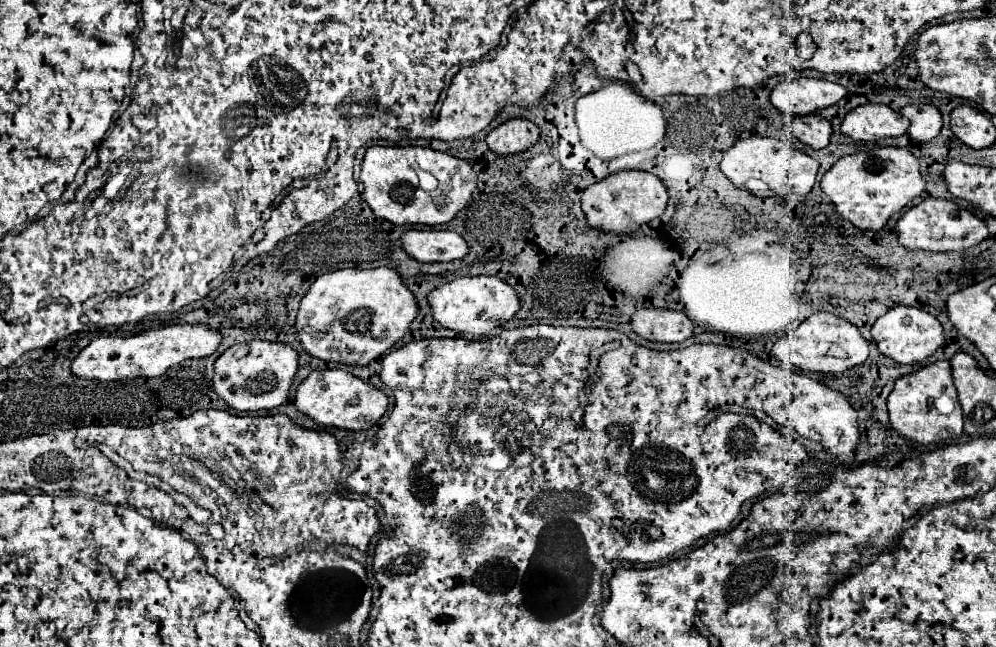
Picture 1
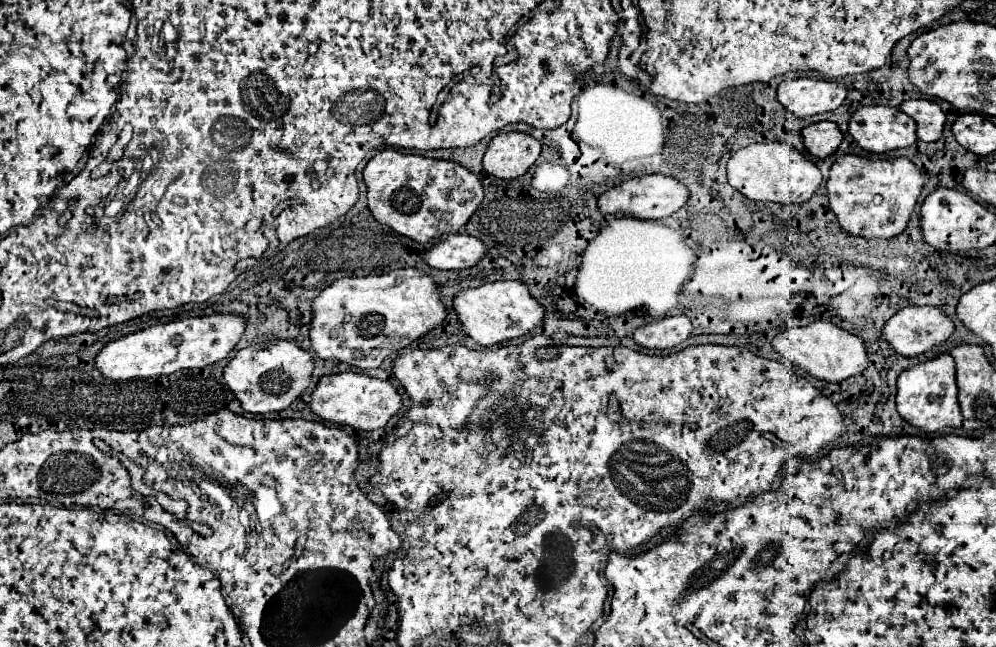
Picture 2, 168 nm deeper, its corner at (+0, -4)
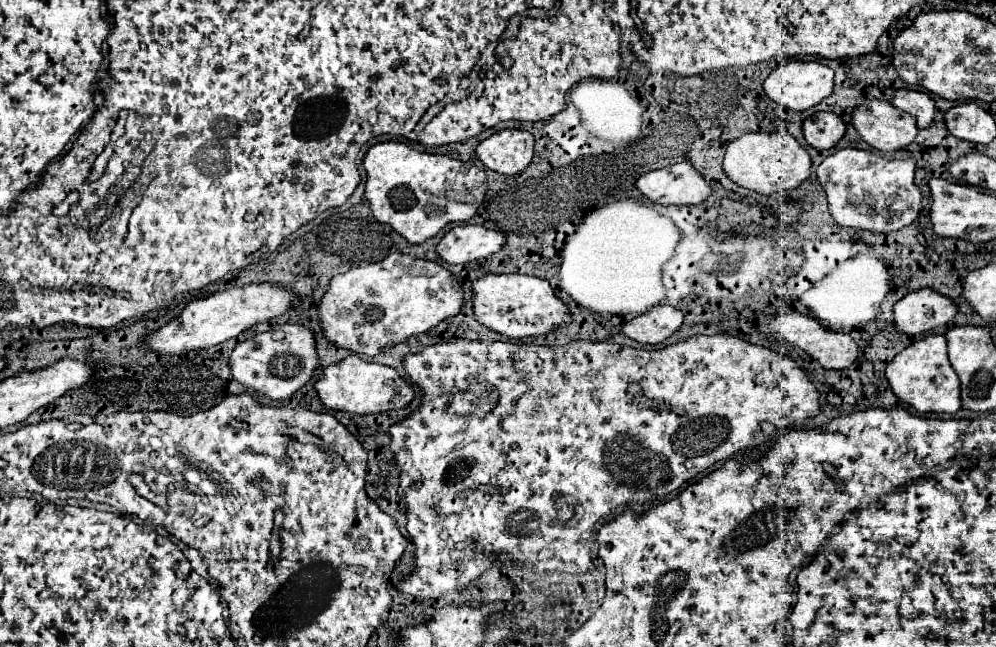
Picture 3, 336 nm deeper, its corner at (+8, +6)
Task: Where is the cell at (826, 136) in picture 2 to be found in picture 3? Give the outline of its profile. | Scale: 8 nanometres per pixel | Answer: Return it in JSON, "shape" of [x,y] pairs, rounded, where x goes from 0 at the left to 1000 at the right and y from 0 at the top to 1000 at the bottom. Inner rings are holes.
{"shape":[[[817,175],[815,181],[811,181],[805,193],[807,199],[807,215],[811,224],[815,224],[817,230],[835,230],[847,209],[849,193],[847,187],[837,178],[837,175]]]}

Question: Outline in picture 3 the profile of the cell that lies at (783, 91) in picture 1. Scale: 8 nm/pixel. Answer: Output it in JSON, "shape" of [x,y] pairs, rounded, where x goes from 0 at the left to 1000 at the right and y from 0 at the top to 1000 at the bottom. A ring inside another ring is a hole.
{"shape":[[[795,94],[775,110],[775,116],[767,125],[767,141],[775,156],[787,162],[789,168],[807,172],[813,168],[815,162],[821,162],[825,153],[829,153],[835,144],[835,122],[837,122],[837,110],[825,97]]]}

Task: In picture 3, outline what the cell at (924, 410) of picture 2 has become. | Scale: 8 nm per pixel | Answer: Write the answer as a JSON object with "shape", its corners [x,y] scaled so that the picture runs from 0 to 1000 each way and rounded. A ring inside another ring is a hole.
{"shape":[[[932,518],[928,524],[918,527],[908,543],[904,543],[890,567],[892,592],[902,617],[916,626],[922,638],[960,638],[964,626],[962,583],[954,567],[950,546],[948,518]]]}

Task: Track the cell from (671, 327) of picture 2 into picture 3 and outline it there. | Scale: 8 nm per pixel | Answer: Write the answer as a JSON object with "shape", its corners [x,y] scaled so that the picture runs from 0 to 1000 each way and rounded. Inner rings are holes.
{"shape":[[[659,471],[651,484],[631,496],[624,515],[645,533],[661,533],[685,502],[685,484],[675,471]]]}

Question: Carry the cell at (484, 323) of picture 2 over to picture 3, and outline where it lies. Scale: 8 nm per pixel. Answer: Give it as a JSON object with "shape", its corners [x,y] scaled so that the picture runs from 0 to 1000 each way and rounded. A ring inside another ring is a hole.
{"shape":[[[486,425],[474,434],[474,450],[478,496],[510,524],[538,521],[572,496],[568,471],[556,456],[550,434],[534,425]]]}

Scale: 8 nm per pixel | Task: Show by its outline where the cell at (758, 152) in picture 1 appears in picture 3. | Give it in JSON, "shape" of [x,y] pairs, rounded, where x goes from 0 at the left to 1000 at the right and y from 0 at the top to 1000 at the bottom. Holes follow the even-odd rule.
{"shape":[[[791,202],[749,206],[731,221],[727,240],[727,267],[743,289],[765,301],[803,289],[803,283],[813,274],[813,255],[815,249],[811,233]]]}

